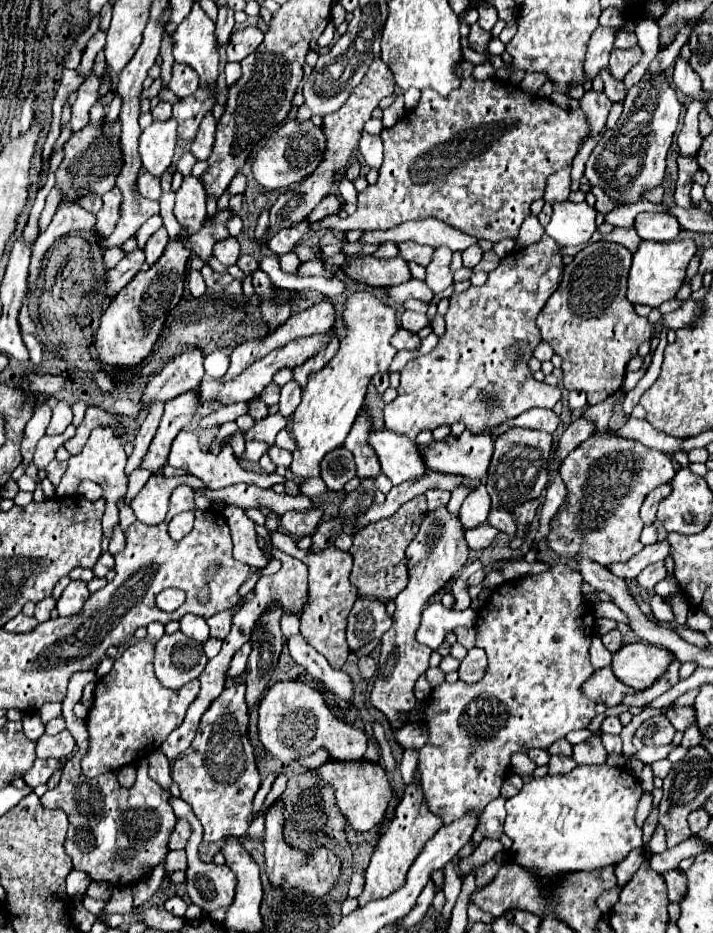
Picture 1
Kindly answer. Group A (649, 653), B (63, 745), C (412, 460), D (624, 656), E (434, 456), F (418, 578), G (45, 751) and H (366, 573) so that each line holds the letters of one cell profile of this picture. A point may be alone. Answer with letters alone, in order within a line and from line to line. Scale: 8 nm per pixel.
A D
B G
C
E
F
H

